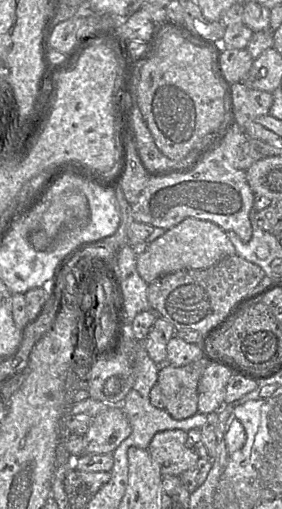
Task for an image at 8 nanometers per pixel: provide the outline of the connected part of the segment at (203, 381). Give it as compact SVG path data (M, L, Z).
M209 363L202 372L198 384L198 412L208 415L217 411L224 403L231 371L219 364Z

